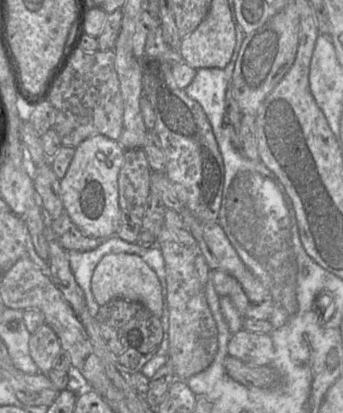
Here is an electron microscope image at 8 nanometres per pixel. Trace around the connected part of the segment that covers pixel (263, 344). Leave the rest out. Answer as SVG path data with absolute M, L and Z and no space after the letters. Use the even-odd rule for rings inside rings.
M242 329L231 335L227 352L249 366L264 366L271 364L274 346L270 334Z

